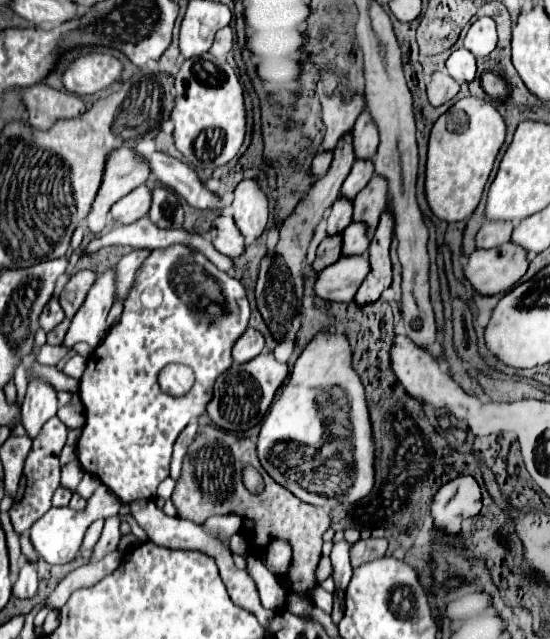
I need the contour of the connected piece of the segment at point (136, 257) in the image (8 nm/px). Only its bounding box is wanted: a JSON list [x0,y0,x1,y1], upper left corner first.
[117,248,151,298]

